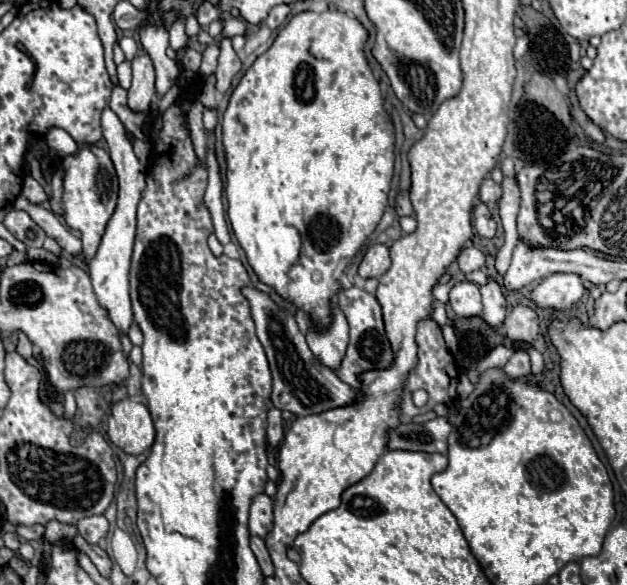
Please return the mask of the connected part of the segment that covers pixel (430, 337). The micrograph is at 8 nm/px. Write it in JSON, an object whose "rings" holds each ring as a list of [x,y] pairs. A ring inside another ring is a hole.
{"rings":[[[422,320],[420,326],[418,326],[418,336],[416,336],[416,342],[418,342],[418,366],[410,372],[408,376],[408,384],[404,388],[404,398],[402,398],[402,414],[400,414],[400,420],[402,422],[412,422],[412,418],[416,414],[424,414],[428,410],[432,410],[432,406],[436,402],[444,402],[448,404],[452,400],[452,392],[450,392],[450,374],[448,374],[448,366],[454,364],[454,358],[450,356],[446,344],[444,344],[444,338],[442,338],[442,332],[438,328],[438,324],[434,320]],[[418,388],[424,388],[428,392],[428,404],[424,408],[416,408],[414,402],[412,402],[412,392],[418,390]]]}

